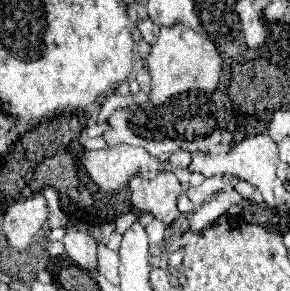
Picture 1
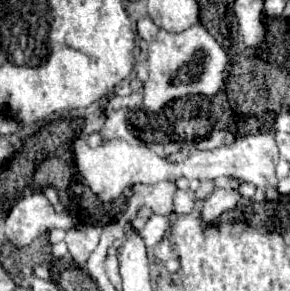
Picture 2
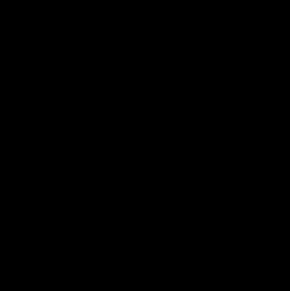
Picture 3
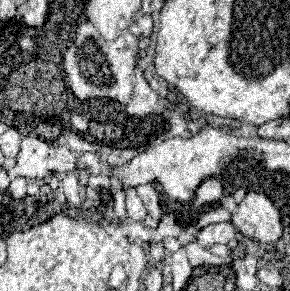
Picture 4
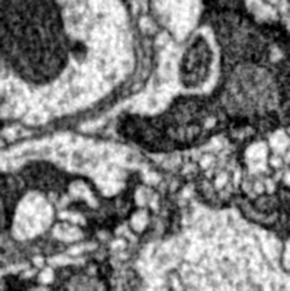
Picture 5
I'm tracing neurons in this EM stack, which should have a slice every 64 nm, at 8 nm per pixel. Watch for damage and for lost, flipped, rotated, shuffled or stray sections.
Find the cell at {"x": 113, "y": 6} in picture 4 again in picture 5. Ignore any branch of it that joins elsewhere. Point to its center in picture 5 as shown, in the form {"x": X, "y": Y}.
{"x": 178, "y": 8}

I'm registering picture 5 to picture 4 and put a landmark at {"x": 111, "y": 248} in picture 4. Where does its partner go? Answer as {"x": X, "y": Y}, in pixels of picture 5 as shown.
{"x": 178, "y": 248}

